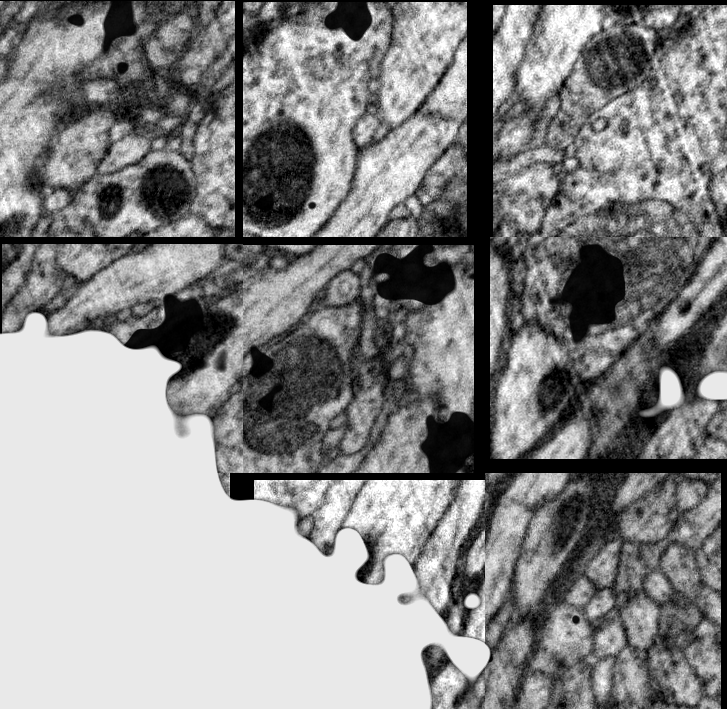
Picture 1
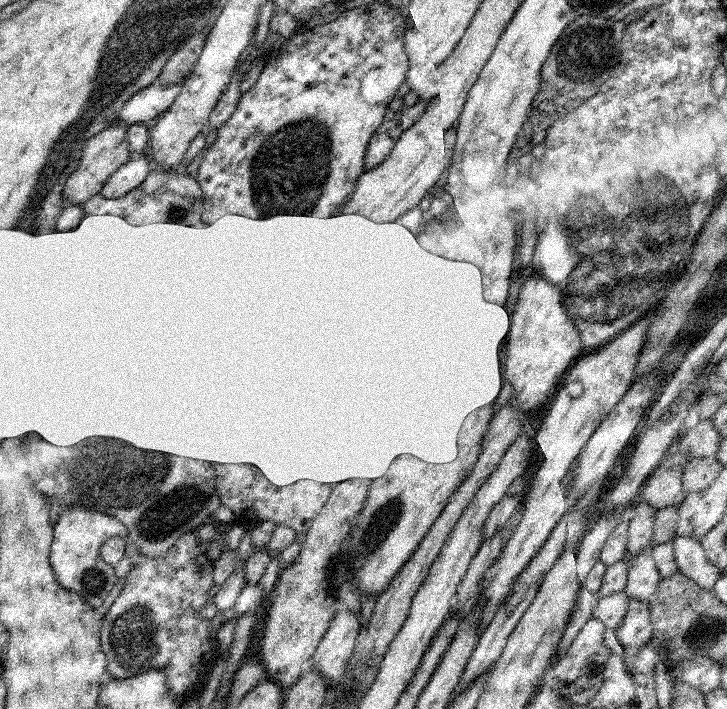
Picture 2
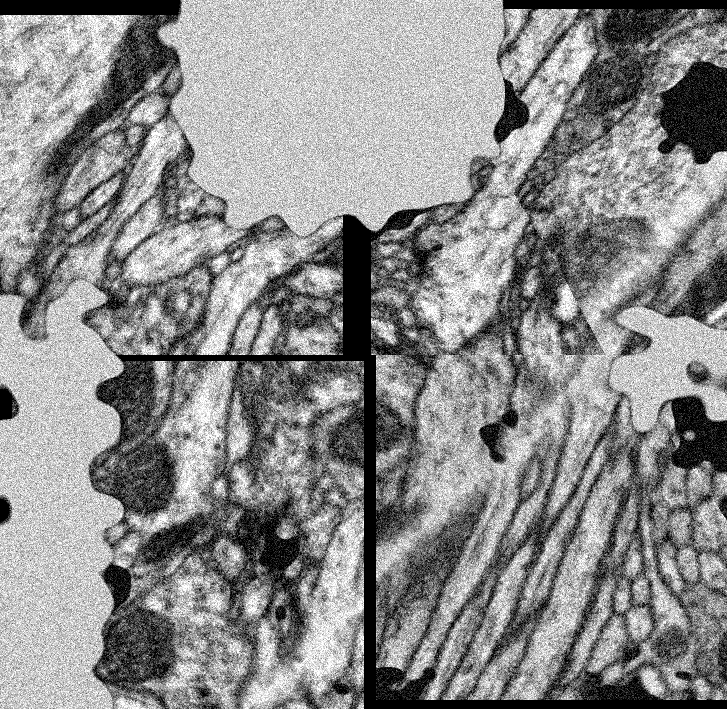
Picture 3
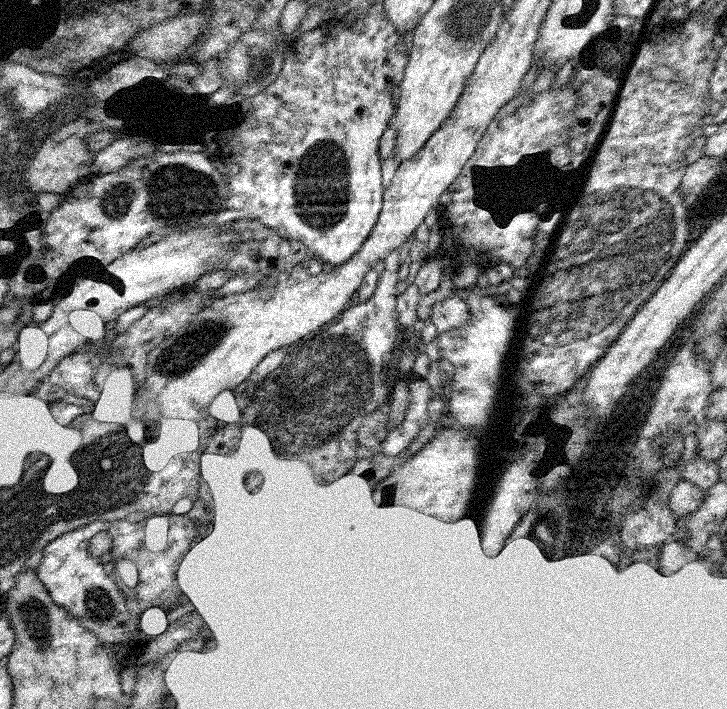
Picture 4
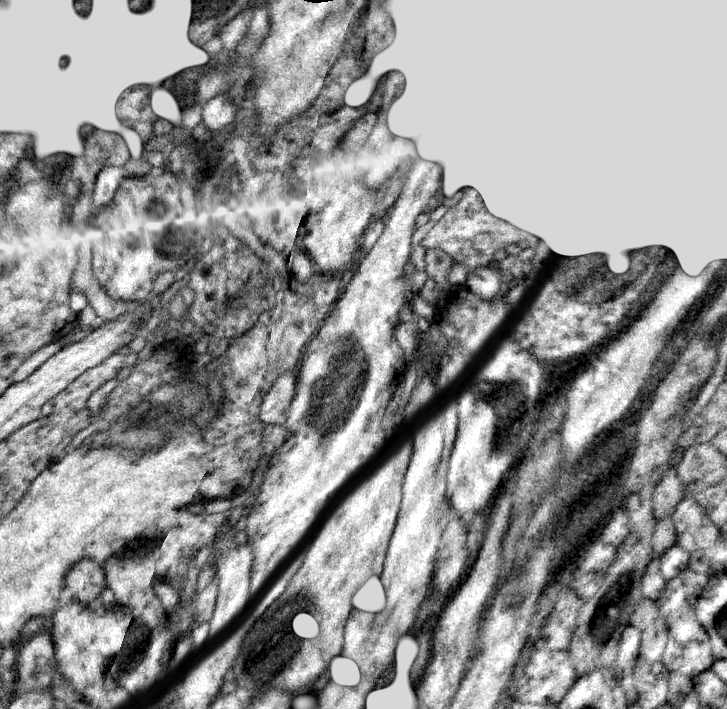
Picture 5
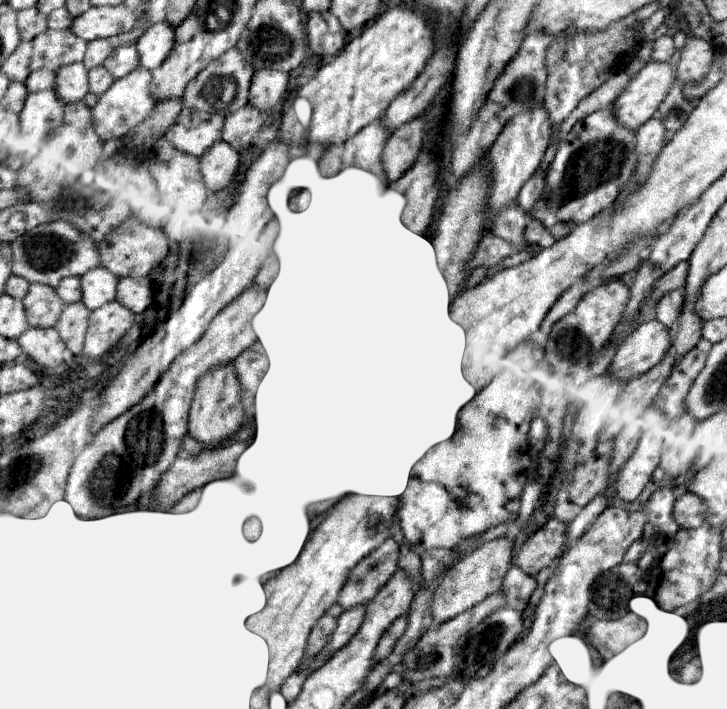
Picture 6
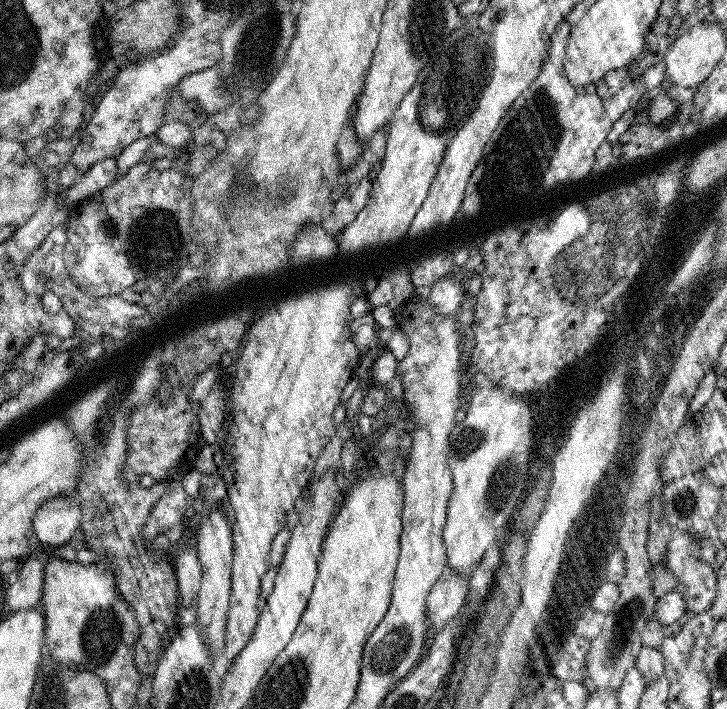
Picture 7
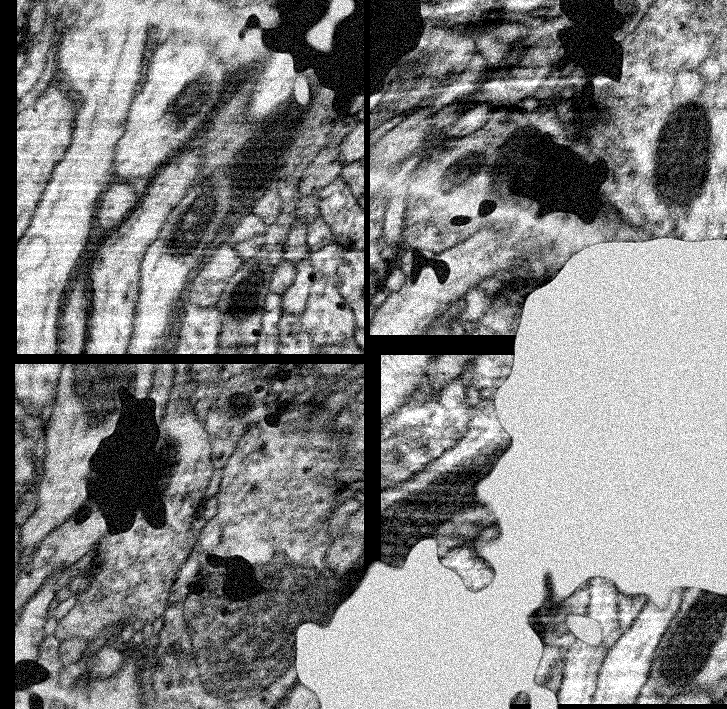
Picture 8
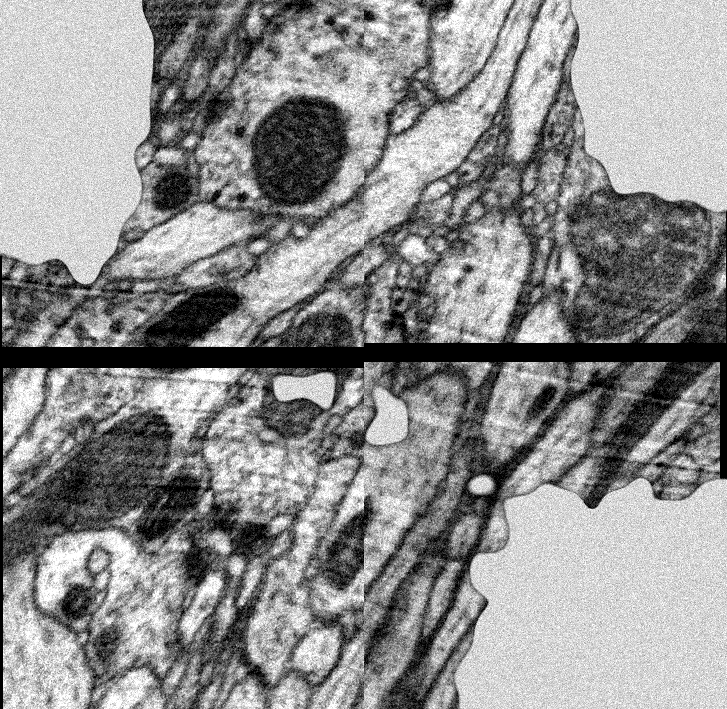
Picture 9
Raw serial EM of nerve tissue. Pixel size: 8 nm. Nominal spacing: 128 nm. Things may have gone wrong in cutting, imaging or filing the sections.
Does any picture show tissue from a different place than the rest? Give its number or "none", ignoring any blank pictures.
6

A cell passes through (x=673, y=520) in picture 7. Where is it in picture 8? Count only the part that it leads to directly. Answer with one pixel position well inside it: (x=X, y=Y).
(x=359, y=143)

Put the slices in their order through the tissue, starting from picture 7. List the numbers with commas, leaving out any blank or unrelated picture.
7, 5, 8, 4, 1, 9, 2, 3

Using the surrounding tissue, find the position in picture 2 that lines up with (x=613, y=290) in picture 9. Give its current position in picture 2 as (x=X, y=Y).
(x=599, y=287)

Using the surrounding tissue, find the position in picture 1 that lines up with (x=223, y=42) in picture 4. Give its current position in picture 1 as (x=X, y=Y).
(x=197, y=35)

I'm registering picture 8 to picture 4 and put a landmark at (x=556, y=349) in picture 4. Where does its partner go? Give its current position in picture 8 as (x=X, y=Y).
(x=226, y=703)

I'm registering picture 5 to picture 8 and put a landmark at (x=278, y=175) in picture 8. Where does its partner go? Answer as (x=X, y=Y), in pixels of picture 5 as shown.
(x=619, y=490)

